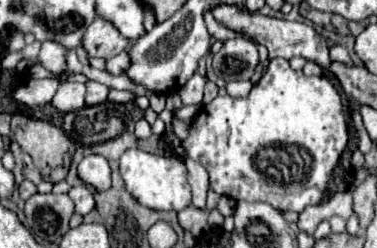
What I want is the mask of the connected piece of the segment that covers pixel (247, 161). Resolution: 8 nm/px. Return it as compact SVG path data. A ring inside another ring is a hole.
M272 58L264 76L254 84L246 98L232 98L232 96L216 96L210 104L202 106L196 120L190 126L188 140L184 142L186 154L192 160L198 160L210 174L210 188L222 196L232 200L246 200L246 202L268 202L278 210L292 210L302 212L310 204L318 204L330 180L334 166L342 150L348 144L348 126L342 98L334 84L326 76L306 76L300 70L292 70L288 60ZM284 166L304 166L300 176L302 182L292 182L296 174L288 174Z

